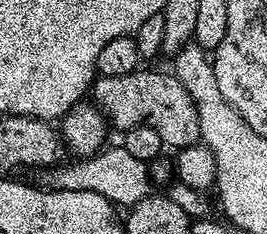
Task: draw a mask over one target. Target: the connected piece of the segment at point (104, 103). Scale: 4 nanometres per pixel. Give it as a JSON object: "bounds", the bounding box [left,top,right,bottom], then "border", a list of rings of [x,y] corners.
{"bounds":[90,67,200,151],"border":[[[141,67],[135,73],[121,77],[97,76],[90,93],[96,96],[94,101],[100,112],[110,119],[115,128],[117,125],[120,131],[149,125],[158,131],[165,146],[173,145],[176,151],[200,141],[198,107],[175,72],[155,73],[152,69]]]}

